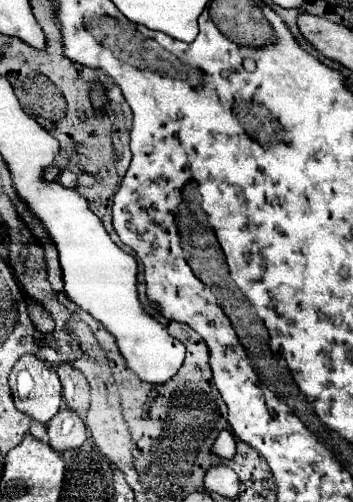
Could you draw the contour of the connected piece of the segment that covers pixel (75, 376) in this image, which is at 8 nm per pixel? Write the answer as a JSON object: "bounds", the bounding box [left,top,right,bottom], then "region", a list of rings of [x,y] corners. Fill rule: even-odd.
{"bounds":[56,364,90,418],"region":[[[60,364],[56,368],[58,378],[64,386],[64,402],[68,408],[76,410],[82,418],[88,410],[88,400],[90,400],[90,386],[84,378],[84,374],[76,368],[72,368],[70,364]]]}

